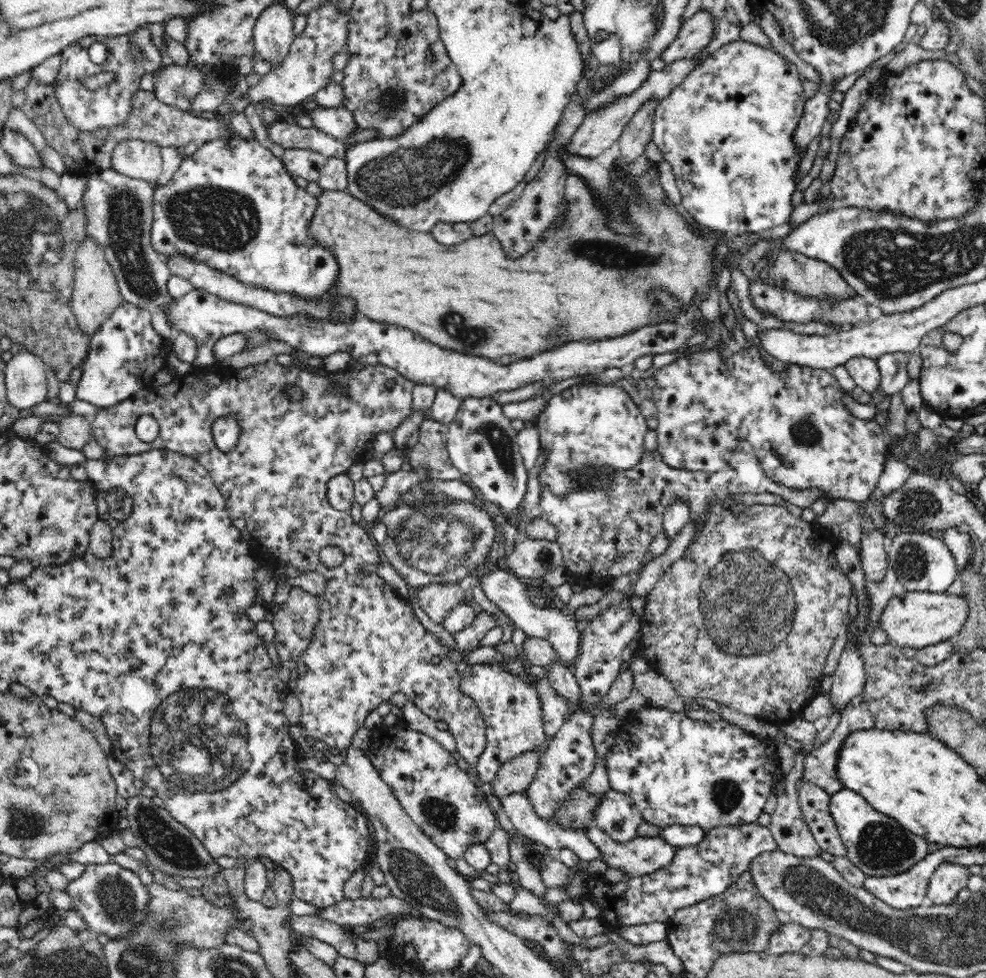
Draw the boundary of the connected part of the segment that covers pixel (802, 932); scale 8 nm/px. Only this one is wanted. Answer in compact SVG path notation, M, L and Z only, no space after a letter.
M796 922L782 923L777 932L771 935L765 953L770 955L800 953L801 948L809 944L811 939L811 929Z

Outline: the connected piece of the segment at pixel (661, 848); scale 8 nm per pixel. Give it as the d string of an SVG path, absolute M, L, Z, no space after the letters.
M590 826L584 832L592 844L601 850L601 859L607 868L621 870L631 880L669 865L677 849L659 836L637 836L621 843L597 826Z

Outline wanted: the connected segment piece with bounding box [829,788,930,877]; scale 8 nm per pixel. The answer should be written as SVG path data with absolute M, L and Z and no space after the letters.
M843 788L831 795L829 811L846 846L846 857L867 876L883 877L908 872L930 852L930 844L924 837L910 832L879 810L874 810L863 796L853 790Z

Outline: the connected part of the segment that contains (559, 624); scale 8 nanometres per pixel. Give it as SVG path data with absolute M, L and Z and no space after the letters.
M492 569L492 571L488 573L481 573L479 582L486 598L488 598L490 602L494 602L494 604L496 604L518 628L521 628L527 636L548 640L554 647L554 650L556 650L556 653L560 655L561 660L568 663L569 666L575 666L574 658L579 655L578 650L580 648L581 632L576 627L574 610L580 606L595 604L602 599L605 595L602 587L592 586L582 590L582 592L573 592L566 607L557 604L550 609L545 609L538 608L530 600L527 587L521 582L521 578L509 574L503 569Z

